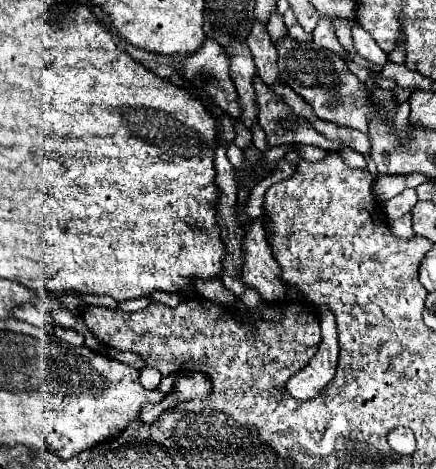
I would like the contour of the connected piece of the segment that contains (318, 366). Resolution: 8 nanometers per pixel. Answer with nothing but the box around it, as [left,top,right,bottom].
[287,305,337,399]

